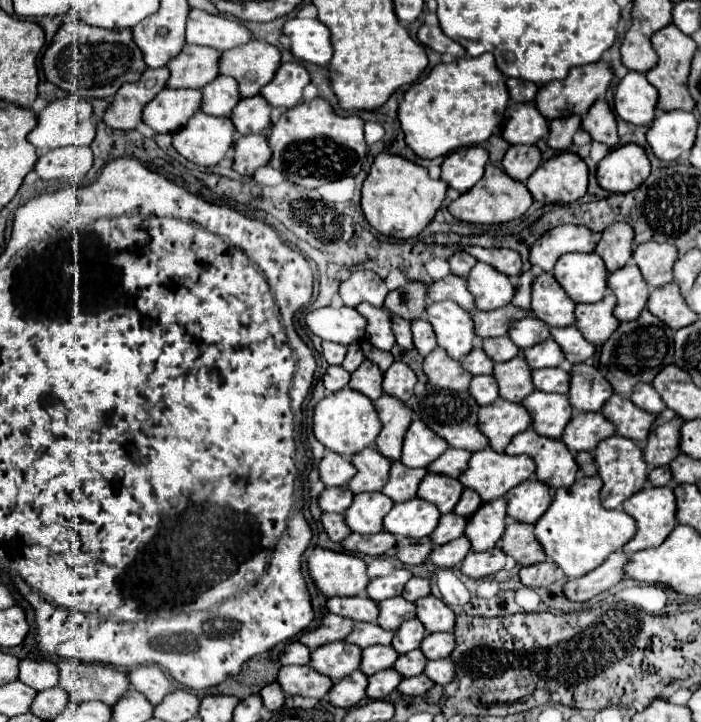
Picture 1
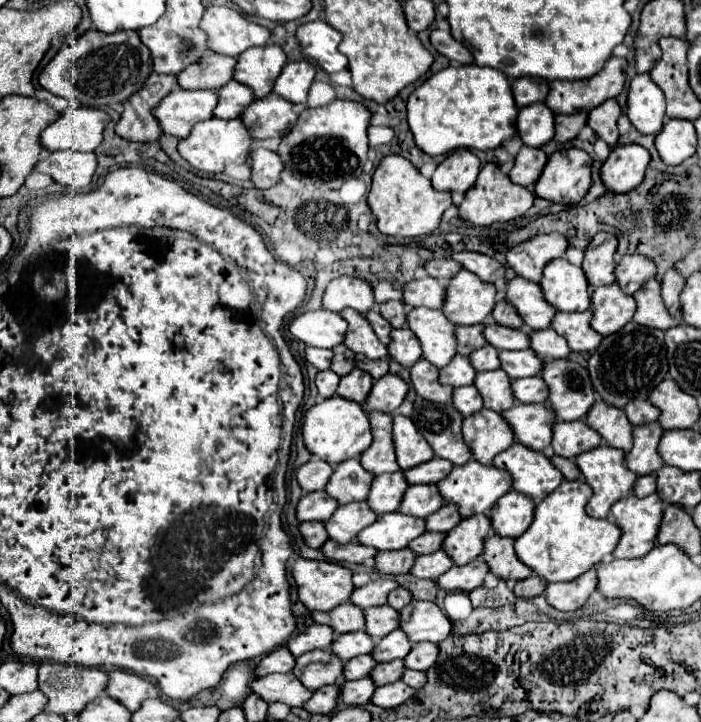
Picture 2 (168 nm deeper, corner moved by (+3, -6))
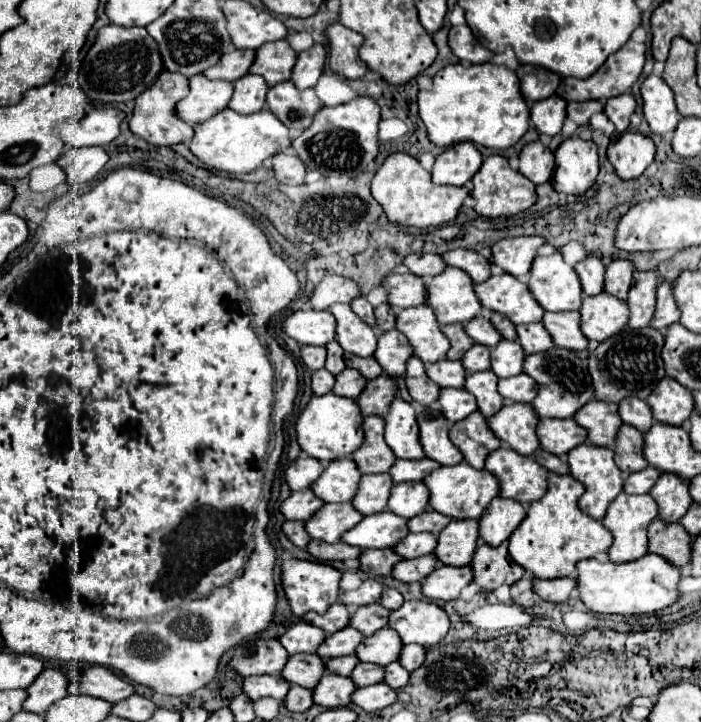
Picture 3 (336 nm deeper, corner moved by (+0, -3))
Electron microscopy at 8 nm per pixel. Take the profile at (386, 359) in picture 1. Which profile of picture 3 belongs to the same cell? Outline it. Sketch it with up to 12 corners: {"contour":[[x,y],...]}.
{"contour":[[344,354],[344,362],[366,380],[382,374],[376,358]]}

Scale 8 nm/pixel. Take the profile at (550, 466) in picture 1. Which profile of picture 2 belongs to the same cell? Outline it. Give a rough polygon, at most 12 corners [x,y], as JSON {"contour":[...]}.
{"contour":[[515,441],[493,459],[539,503],[563,481],[547,455]]}

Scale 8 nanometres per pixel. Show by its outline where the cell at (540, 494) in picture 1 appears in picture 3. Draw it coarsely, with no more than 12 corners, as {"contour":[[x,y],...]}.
{"contour":[[494,498],[478,520],[488,546],[500,546],[524,520],[520,502]]}

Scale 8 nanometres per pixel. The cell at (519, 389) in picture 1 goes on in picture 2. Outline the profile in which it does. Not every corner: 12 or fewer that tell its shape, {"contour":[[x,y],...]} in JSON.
{"contour":[[503,369],[479,373],[475,387],[497,413],[515,403]]}

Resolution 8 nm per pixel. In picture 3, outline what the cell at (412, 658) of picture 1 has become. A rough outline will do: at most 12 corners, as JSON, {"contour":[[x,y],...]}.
{"contour":[[364,664],[350,674],[356,688],[378,684],[384,678],[384,668]]}

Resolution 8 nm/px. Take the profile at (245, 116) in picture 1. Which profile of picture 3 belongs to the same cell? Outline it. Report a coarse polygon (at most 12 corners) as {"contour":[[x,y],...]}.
{"contour":[[272,86],[266,104],[292,132],[324,106],[314,88]]}

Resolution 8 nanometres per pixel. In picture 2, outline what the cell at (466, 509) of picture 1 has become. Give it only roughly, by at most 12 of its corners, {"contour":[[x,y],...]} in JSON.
{"contour":[[445,505],[425,519],[427,531],[449,533],[461,521],[459,507]]}

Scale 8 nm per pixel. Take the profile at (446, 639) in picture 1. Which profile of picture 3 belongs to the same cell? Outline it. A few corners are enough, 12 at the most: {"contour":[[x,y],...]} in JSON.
{"contour":[[420,644],[402,646],[398,662],[414,672],[426,658]]}

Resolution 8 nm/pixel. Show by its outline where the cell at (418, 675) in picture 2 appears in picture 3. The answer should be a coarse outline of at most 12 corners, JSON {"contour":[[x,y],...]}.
{"contour":[[392,662],[384,668],[384,682],[390,688],[408,684],[410,674]]}

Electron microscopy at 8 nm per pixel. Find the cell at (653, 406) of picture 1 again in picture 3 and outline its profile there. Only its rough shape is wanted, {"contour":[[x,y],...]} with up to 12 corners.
{"contour":[[626,396],[618,414],[640,432],[654,420],[644,400]]}

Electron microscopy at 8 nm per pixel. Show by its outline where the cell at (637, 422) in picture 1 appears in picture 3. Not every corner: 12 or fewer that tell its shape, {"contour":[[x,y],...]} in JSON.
{"contour":[[584,404],[574,414],[588,442],[612,448],[618,404]]}

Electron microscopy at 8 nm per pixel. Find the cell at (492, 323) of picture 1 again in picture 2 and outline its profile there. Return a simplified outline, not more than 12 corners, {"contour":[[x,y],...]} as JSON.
{"contour":[[485,323],[463,325],[457,333],[457,353],[485,347]]}

